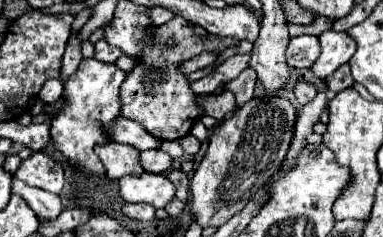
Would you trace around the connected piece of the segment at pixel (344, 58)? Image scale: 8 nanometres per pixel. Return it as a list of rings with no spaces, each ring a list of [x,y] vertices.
[[[327,30],[319,36],[319,42],[321,42],[321,56],[311,66],[311,72],[315,78],[321,78],[321,80],[333,74],[339,66],[347,64],[357,50],[355,40],[347,32]]]

